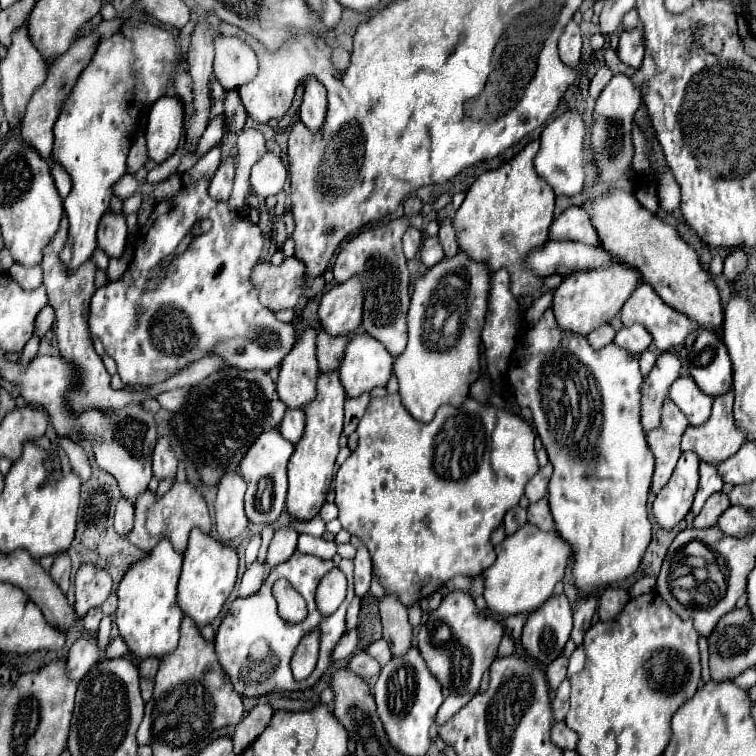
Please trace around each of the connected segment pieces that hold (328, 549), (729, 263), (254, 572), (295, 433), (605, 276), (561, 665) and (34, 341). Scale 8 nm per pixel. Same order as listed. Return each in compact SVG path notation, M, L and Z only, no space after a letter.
M301 534L298 537L298 550L310 556L318 556L324 560L330 560L336 556L336 544L326 542L322 537L313 537Z
M732 248L732 252L724 260L724 276L726 280L734 280L746 268L746 254L740 248Z
M256 560L254 564L250 564L250 566L246 568L242 580L240 580L238 596L246 598L246 596L254 594L254 592L262 586L262 582L268 578L268 574L270 574L270 566L268 566L266 562L258 562L258 560Z
M286 410L282 422L278 424L278 432L290 440L292 444L302 436L302 428L304 428L304 416L302 416L302 410Z
M622 262L604 266L604 268L574 272L566 276L562 284L554 290L554 302L552 302L552 310L558 326L562 330L570 330L586 336L592 328L596 328L598 324L610 322L610 318L618 314L618 310L634 292L638 280L640 280L640 272L636 268L624 266Z
M560 654L554 662L548 664L546 678L548 678L548 684L550 684L552 690L556 690L558 684L566 678L566 666L568 666L568 656L566 654Z
M34 334L34 336L28 340L28 344L24 346L24 350L22 350L22 364L28 362L30 358L34 358L34 356L38 354L38 344L40 344L40 338Z

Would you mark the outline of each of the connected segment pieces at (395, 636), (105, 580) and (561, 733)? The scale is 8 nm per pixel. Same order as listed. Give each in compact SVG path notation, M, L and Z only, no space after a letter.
M386 592L378 600L382 628L384 628L384 640L390 644L390 650L394 656L400 656L410 648L412 628L408 624L408 612L406 606L390 592Z
M82 564L76 574L76 614L84 616L90 608L102 606L112 592L112 578L106 570Z
M554 722L552 726L552 742L560 748L560 750L576 750L576 732L570 732L570 728L566 728L564 722Z

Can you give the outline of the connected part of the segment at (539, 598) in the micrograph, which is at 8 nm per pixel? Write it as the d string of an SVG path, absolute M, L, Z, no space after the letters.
M524 524L514 534L506 536L496 550L494 564L484 572L484 600L486 606L500 614L530 614L552 596L554 586L564 578L566 566L572 558L572 546L564 542L554 530L546 532Z

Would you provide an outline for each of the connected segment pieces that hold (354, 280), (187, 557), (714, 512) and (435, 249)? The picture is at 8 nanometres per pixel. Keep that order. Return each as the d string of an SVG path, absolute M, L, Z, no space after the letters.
M352 276L322 296L318 318L330 336L350 334L362 324L362 308L364 284L360 282L360 276Z
M192 528L188 538L188 548L184 552L184 566L178 582L178 604L186 616L190 616L196 626L210 624L226 598L230 596L234 584L236 584L236 572L238 572L238 554L232 546L222 544L220 540L200 532L200 528Z
M724 492L712 494L710 500L706 500L704 508L700 510L700 514L694 518L694 528L708 528L714 524L714 520L718 520L718 516L730 506L730 500Z
M426 238L424 244L422 244L422 248L420 248L420 260L422 260L422 264L426 264L426 268L432 268L442 258L444 258L444 250L442 250L438 238Z

